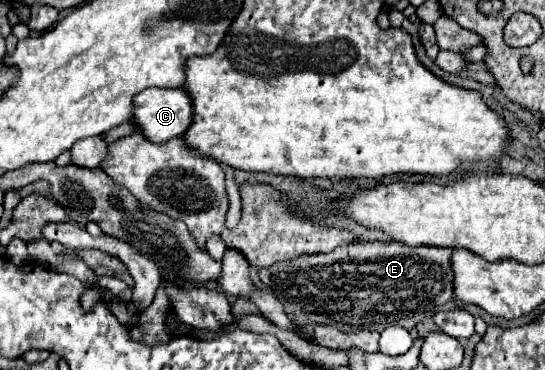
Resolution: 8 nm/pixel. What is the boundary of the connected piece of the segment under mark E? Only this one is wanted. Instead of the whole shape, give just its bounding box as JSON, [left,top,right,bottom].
[258,242,454,328]

